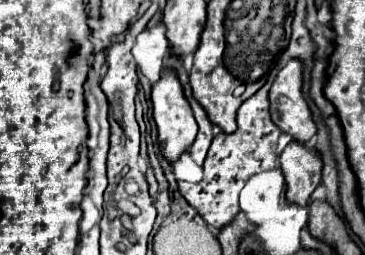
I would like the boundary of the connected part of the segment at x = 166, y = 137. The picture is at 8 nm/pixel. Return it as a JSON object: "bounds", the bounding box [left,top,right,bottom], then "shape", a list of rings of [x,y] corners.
{"bounds":[151,70,197,164],"shape":[[[173,70],[165,72],[163,78],[159,78],[159,82],[153,86],[151,102],[153,102],[153,120],[157,124],[157,138],[159,138],[161,154],[169,164],[175,164],[179,160],[179,156],[191,148],[193,138],[197,136],[197,122],[191,114],[189,102],[185,100],[183,88]]]}

